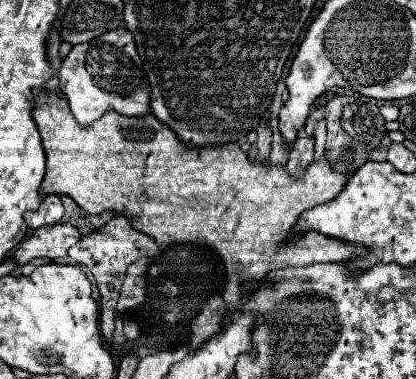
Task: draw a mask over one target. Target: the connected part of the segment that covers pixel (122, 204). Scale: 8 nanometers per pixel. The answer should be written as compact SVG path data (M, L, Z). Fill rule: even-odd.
M49 90L35 92L35 102L37 106L33 118L43 138L47 156L45 180L39 188L41 194L67 194L89 214L101 214L105 210L123 214L129 218L135 230L153 236L159 246L171 242L197 242L211 246L225 262L227 284L223 302L227 308L237 308L243 302L245 284L251 286L253 282L259 282L269 270L285 266L311 266L317 262L347 262L369 254L369 248L361 244L329 238L317 230L293 234L299 216L317 204L331 202L345 188L349 176L353 174L337 172L327 156L313 160L301 178L293 178L283 164L249 160L239 142L227 142L219 146L187 146L153 114L129 118L111 110L91 126L79 126L61 96Z

